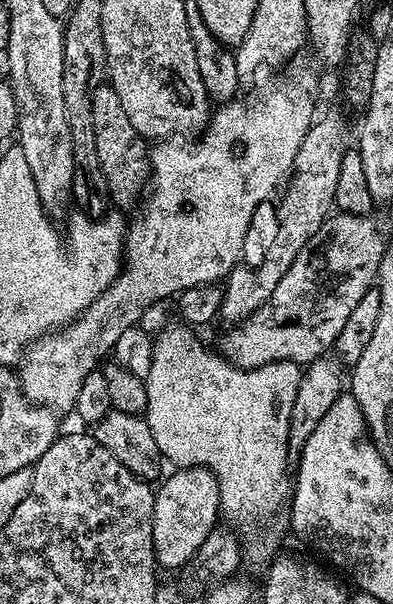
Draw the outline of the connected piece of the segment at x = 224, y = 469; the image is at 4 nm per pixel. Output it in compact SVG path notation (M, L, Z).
M184 324L169 326L153 338L151 372L144 378L147 408L143 417L155 436L159 452L177 468L205 466L217 478L221 497L220 517L225 518L243 543L243 554L253 566L273 561L289 525L291 458L289 433L295 392L301 383L302 367L296 362L268 362L250 370L228 362L220 353L208 354L194 331Z

